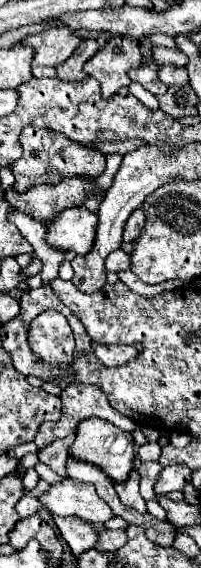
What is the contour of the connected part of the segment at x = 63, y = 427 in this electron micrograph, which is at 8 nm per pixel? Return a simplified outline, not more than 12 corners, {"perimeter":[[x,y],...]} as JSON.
{"perimeter":[[89,383],[63,389],[63,415],[43,423],[37,449],[71,435],[81,419],[105,419],[123,431],[137,427]]}

